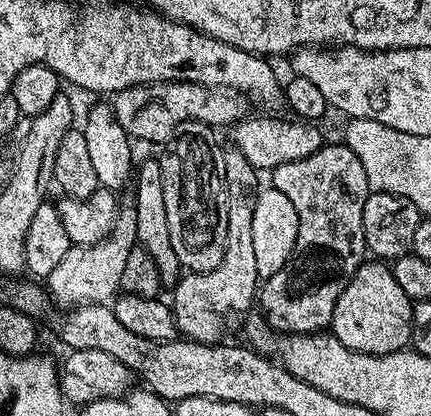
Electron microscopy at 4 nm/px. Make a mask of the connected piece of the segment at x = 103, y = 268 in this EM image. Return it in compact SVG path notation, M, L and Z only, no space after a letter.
M133 205L117 211L114 226L105 238L88 246L71 245L67 255L56 264L46 279L47 291L51 299L62 308L73 308L90 302L107 303L111 301L121 289L121 273L124 272L128 254L134 249L138 237L136 236L136 212Z

